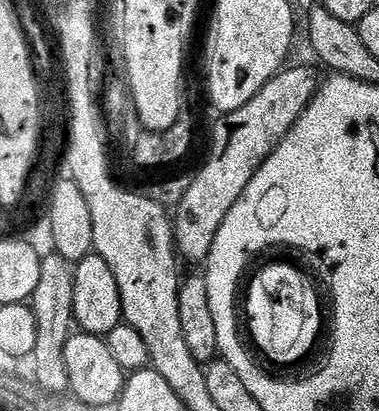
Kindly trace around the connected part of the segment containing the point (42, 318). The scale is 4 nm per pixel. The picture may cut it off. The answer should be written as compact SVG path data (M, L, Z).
M55 252L46 254L40 262L42 273L38 287L32 293L30 305L38 324L33 379L49 394L65 395L69 389L69 373L66 372L65 346L71 338L75 318L73 316L74 288L71 265Z

